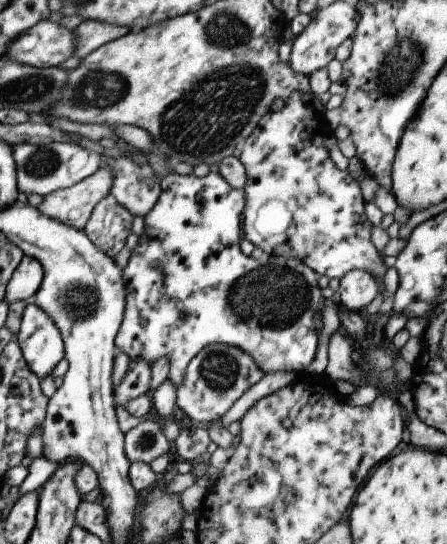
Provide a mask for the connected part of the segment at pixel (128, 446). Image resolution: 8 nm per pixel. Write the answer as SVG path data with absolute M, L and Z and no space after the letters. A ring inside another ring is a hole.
M146 420L123 434L123 452L130 464L149 464L155 457L168 453L168 440L160 427L158 422Z

